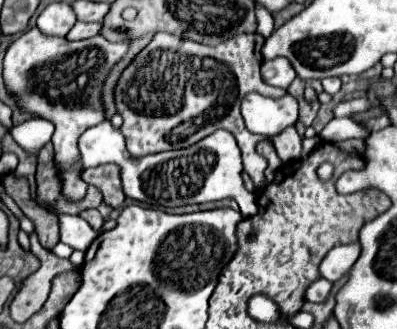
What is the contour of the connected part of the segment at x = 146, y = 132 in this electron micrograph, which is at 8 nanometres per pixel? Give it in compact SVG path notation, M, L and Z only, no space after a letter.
M156 32L154 38L146 48L142 48L136 58L124 68L120 74L118 84L114 86L114 102L118 114L124 118L120 132L126 138L126 146L130 154L146 156L154 152L164 152L164 150L176 150L176 148L186 148L190 144L196 144L216 128L230 130L238 146L242 150L242 166L244 172L252 178L256 190L264 186L264 170L266 170L266 160L256 152L256 144L262 140L262 136L256 136L246 130L244 120L240 116L240 100L248 92L260 92L262 96L284 96L286 90L268 86L264 84L260 76L260 64L262 64L262 44L264 38L260 34L236 34L228 40L224 40L218 46L206 46L198 44L190 38L180 38L170 34L170 32Z

